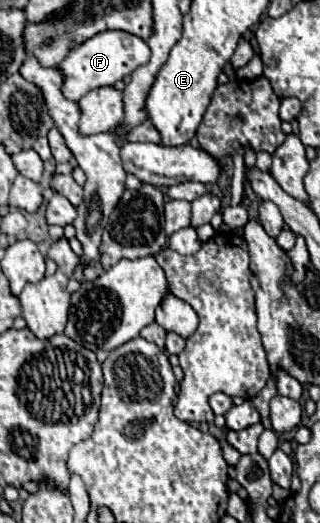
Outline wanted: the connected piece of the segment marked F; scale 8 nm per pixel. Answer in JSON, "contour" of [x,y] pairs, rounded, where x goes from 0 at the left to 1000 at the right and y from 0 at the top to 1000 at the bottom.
{"contour":[[[319,59],[294,67],[288,75],[244,86],[188,124],[181,136],[194,140],[194,182],[219,193],[250,193],[275,174],[356,163],[388,143],[406,143],[425,128],[463,120],[469,113],[469,90],[425,67],[406,67],[394,59]]]}

